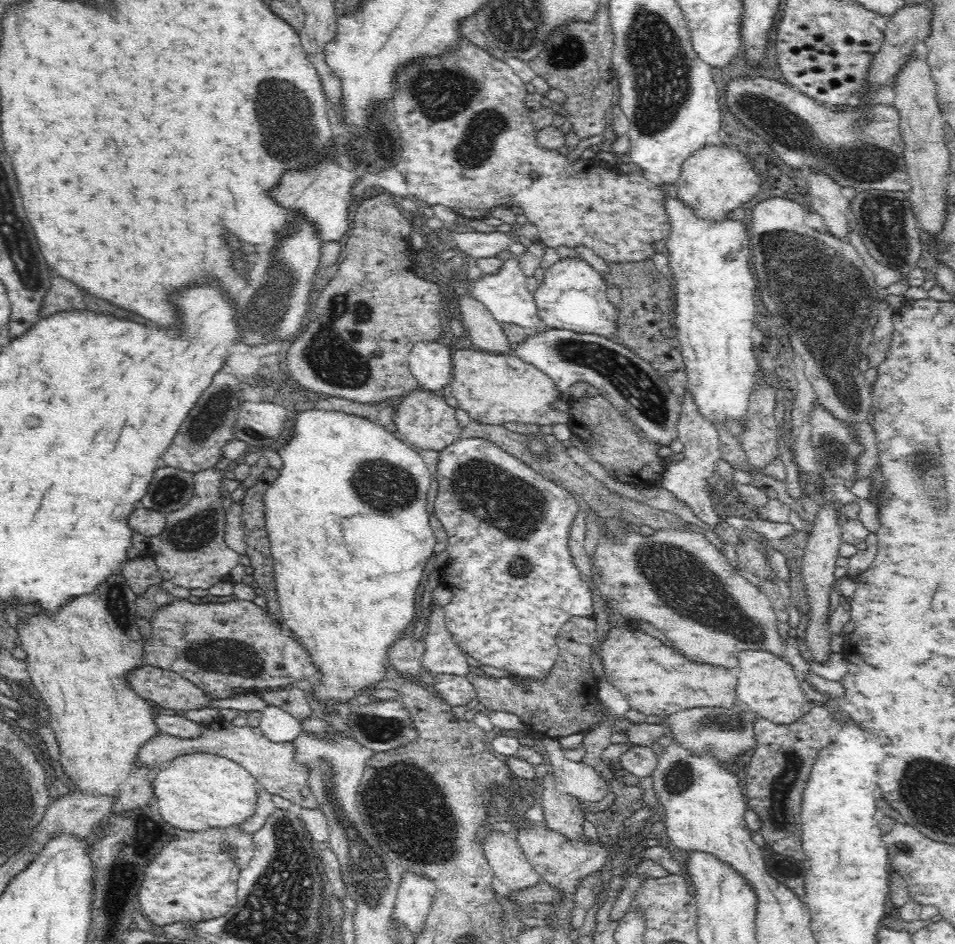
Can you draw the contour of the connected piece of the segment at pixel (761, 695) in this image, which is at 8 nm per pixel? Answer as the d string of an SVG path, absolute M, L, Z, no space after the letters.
M748 649L738 652L733 669L736 675L734 696L738 706L746 708L753 717L764 717L776 724L795 723L806 712L805 705L809 701L793 669L785 658L778 658L768 651Z

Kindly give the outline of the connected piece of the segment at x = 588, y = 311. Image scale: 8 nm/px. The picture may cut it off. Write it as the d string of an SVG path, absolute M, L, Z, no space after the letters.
M580 257L560 259L548 266L542 283L532 295L532 302L536 303L536 314L543 329L566 329L609 339L618 336L617 307L613 306L612 299L606 298L606 286L600 273Z

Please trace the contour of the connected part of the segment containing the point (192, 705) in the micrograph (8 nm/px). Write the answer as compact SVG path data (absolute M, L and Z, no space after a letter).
M145 663L132 670L131 688L140 697L159 704L160 707L177 710L198 710L213 702L207 690L184 678L177 672Z

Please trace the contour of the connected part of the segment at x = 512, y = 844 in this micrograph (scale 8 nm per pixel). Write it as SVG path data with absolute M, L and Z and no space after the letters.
M490 831L483 844L483 854L502 893L516 893L542 881L530 866L516 837L504 831Z

